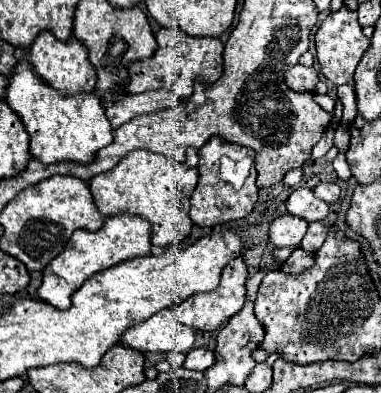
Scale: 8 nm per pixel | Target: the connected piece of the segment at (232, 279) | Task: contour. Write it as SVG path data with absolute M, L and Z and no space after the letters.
M239 256L235 260L231 260L227 264L227 268L223 270L221 274L221 284L215 292L209 292L209 294L199 294L199 296L191 296L191 300L185 300L183 304L175 306L175 312L177 312L177 320L185 326L191 326L195 330L201 330L201 332L213 332L213 330L219 330L233 314L237 314L241 308L243 308L243 302L245 302L245 280L249 278L247 274L247 266L245 266L245 260Z

